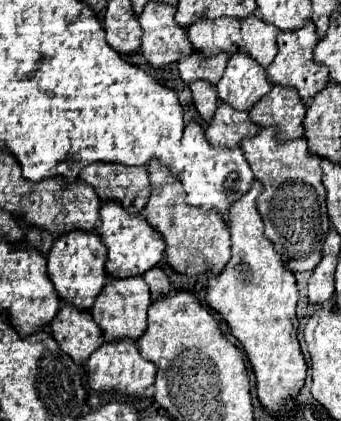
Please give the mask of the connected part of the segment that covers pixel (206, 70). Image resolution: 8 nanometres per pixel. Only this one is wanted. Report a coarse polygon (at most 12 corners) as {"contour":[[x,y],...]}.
{"contour":[[193,50],[177,62],[185,84],[207,80],[217,84],[227,58],[201,56]]}

